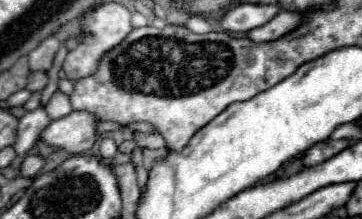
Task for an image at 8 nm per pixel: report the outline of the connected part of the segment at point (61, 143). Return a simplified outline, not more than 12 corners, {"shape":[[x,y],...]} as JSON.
{"shape":[[86,111],[52,121],[40,135],[46,145],[82,155],[96,141]]}

